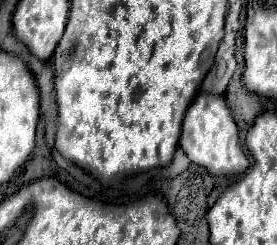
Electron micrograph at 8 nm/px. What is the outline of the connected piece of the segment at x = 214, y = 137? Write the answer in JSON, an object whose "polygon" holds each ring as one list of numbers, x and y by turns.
{"polygon":[[201,92,185,112,179,146,185,150,193,164,207,168,213,176,235,176,243,174,249,166,249,160,239,146,237,132,237,124,231,116,231,110,225,104,225,98]]}

